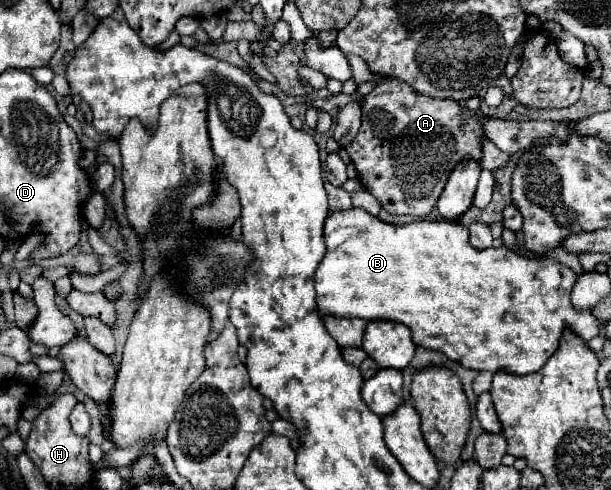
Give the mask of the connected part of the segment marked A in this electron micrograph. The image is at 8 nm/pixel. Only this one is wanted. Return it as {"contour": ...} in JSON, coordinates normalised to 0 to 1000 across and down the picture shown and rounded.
{"contour":[[[635,161],[615,173],[592,206],[592,259],[583,284],[566,300],[576,333],[583,337],[586,365],[592,378],[622,410],[622,418],[642,439],[700,439],[730,369],[736,349],[750,329],[759,320],[786,324],[786,296],[782,284],[792,276],[786,259],[789,231],[786,227],[763,227],[756,231],[753,210],[740,202],[710,202],[681,190],[668,169],[651,161]]]}

